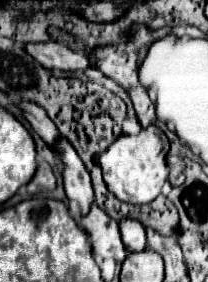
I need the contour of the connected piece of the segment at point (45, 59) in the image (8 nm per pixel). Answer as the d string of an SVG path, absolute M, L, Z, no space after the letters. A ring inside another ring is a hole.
M55 42L27 44L27 52L39 64L43 64L47 70L53 70L53 72L71 74L71 72L83 72L83 70L91 68L91 62L87 60L85 54L81 54L69 46L63 46L63 44L55 44Z

